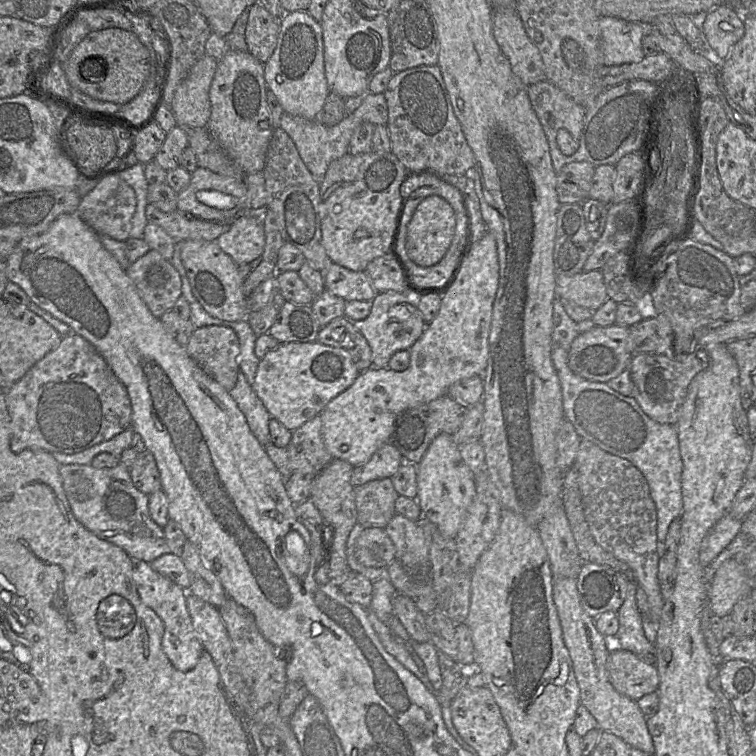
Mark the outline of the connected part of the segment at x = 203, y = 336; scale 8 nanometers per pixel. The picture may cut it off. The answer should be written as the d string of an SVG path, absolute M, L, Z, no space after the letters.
M209 325L196 328L186 346L190 357L226 391L236 384L240 371L236 358L240 353L240 343L237 333L230 327Z

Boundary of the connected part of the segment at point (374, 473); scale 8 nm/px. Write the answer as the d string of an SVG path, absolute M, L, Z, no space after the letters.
M384 443L362 465L353 467L351 484L359 486L371 480L391 478L403 463L400 452L389 443Z

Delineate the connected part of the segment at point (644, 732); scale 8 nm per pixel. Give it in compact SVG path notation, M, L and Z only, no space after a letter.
M554 578L553 601L561 624L563 640L572 660L572 667L580 689L580 704L594 716L598 729L620 737L627 744L648 754L654 754L653 739L648 731L647 717L636 701L619 693L609 680L606 668L612 640L603 636L595 625L595 619L583 609L577 589L577 579Z

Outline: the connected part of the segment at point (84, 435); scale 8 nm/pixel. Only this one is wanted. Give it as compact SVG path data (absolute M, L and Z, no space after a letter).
M71 333L38 361L18 381L5 389L11 420L10 448L15 452L38 449L47 452L76 453L110 440L131 427L131 401L127 389L107 361L83 337Z

